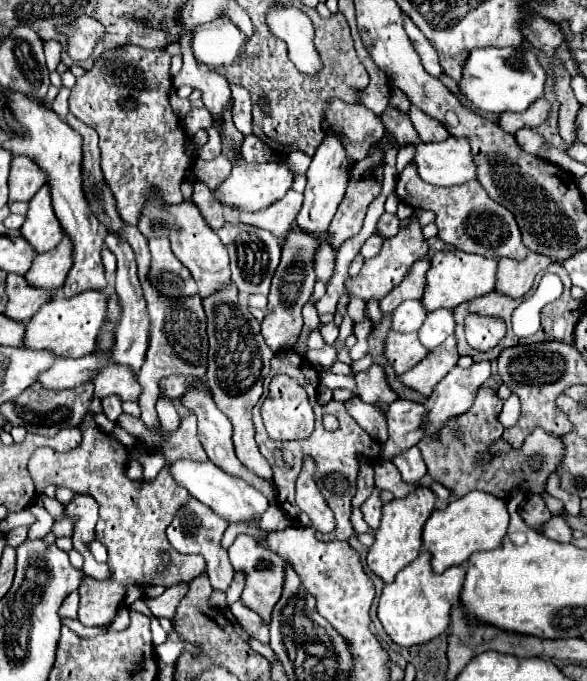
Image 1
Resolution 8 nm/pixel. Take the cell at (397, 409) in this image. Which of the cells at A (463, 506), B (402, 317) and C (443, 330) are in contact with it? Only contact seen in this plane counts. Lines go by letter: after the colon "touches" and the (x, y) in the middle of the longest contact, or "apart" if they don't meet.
A: apart
B: apart
C: apart

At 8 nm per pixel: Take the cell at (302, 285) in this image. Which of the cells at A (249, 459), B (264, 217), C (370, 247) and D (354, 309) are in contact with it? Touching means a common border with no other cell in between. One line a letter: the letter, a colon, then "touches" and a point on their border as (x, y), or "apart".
A: touches (264, 340)
B: touches (288, 234)
C: apart
D: apart

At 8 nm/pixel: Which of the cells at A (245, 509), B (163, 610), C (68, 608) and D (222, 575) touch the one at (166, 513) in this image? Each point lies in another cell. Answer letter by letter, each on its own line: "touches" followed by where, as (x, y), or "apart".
A: touches (178, 485)
B: touches (177, 584)
C: touches (78, 603)
D: touches (177, 550)

